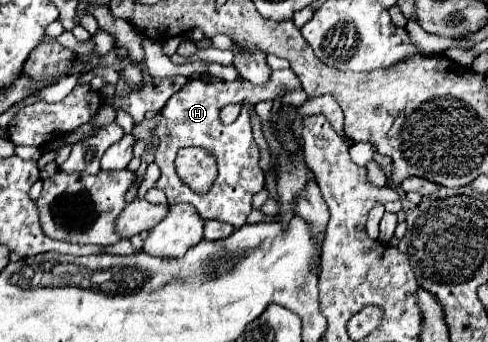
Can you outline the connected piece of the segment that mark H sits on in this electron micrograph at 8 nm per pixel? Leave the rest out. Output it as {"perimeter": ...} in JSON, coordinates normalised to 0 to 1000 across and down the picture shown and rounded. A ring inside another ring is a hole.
{"perimeter":[[[588,202],[588,208],[559,208],[555,237],[547,249],[518,249],[502,231],[482,231],[473,243],[469,237],[449,237],[449,243],[387,237],[367,272],[359,272],[326,330],[326,354],[318,371],[318,389],[330,412],[316,468],[330,494],[330,518],[318,547],[342,570],[342,594],[346,599],[387,594],[404,611],[404,623],[416,640],[449,640],[449,646],[473,652],[482,670],[502,658],[502,640],[518,611],[514,582],[523,564],[539,553],[539,529],[543,529],[543,512],[531,488],[531,436],[527,436],[527,418],[518,412],[518,389],[510,365],[510,313],[518,313],[539,289],[568,289],[580,254],[596,266],[613,249],[617,249],[613,225],[596,202]],[[494,295],[506,295],[510,313],[498,313],[494,336],[473,365],[453,360],[449,348],[453,313],[469,301],[494,301]],[[387,424],[428,436],[445,459],[449,512],[436,547],[420,570],[395,564],[383,541],[375,541],[375,529],[359,506],[359,482],[355,482],[359,447],[371,430],[387,430]]]}

